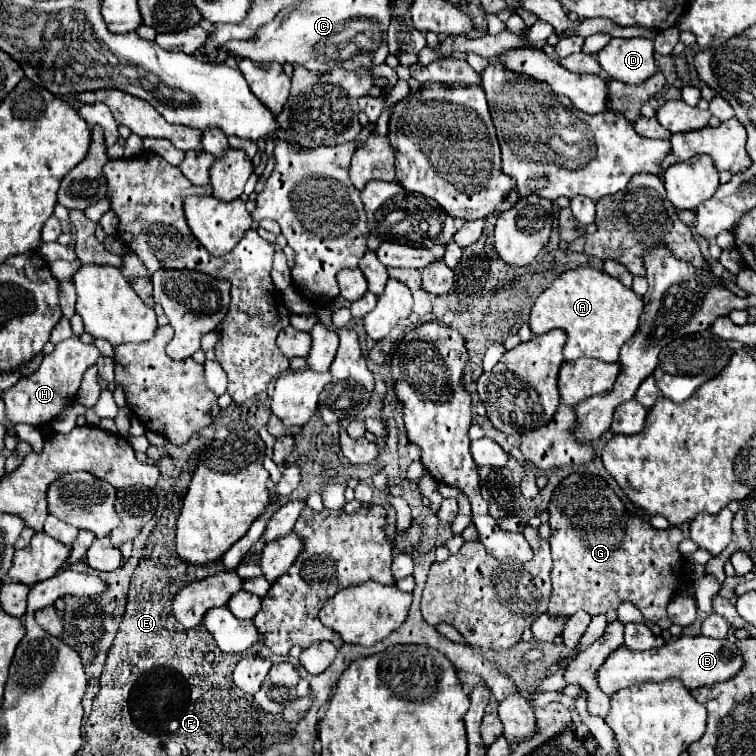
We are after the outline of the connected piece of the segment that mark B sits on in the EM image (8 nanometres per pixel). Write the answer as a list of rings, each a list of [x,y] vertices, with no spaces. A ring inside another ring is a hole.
[[[684,635],[684,637],[678,637],[676,641],[662,645],[660,649],[648,649],[648,651],[630,651],[626,645],[620,645],[598,667],[596,681],[598,681],[598,687],[608,697],[612,697],[616,691],[630,685],[664,681],[668,677],[680,679],[686,689],[696,689],[702,685],[714,685],[714,683],[726,681],[734,677],[740,667],[742,667],[742,655],[734,647],[734,643],[704,637],[704,635],[696,635],[696,637]]]

